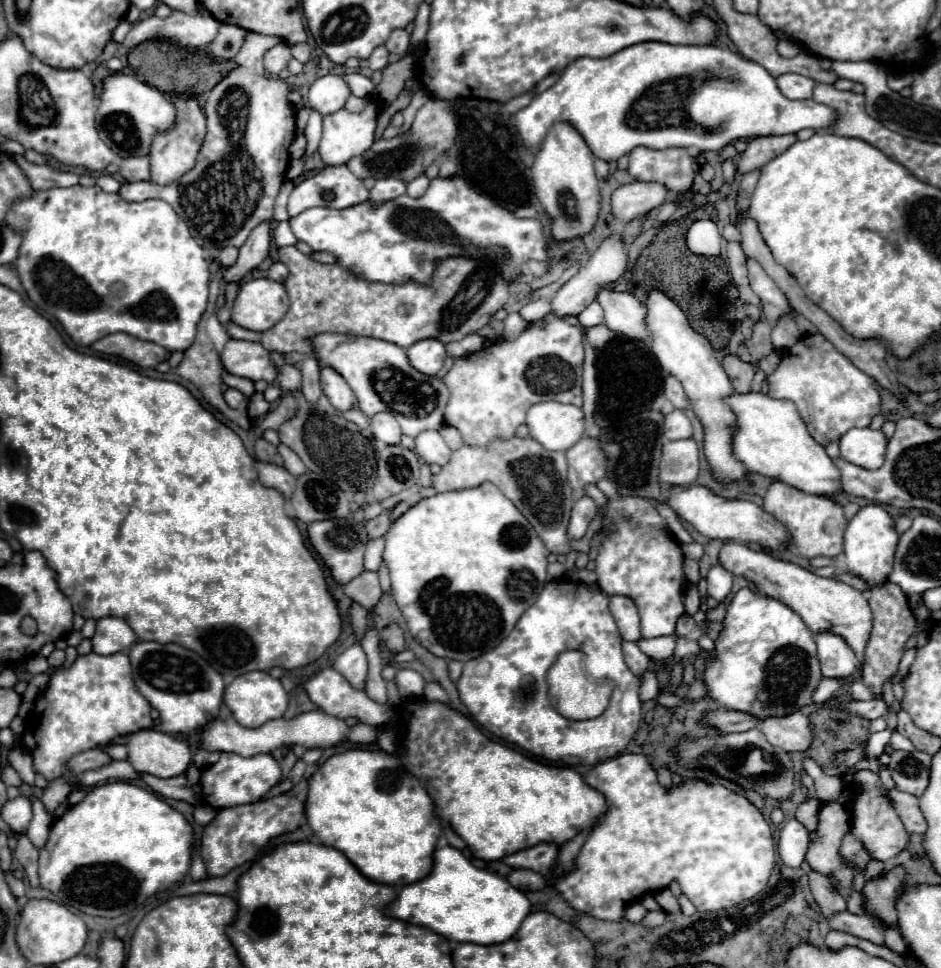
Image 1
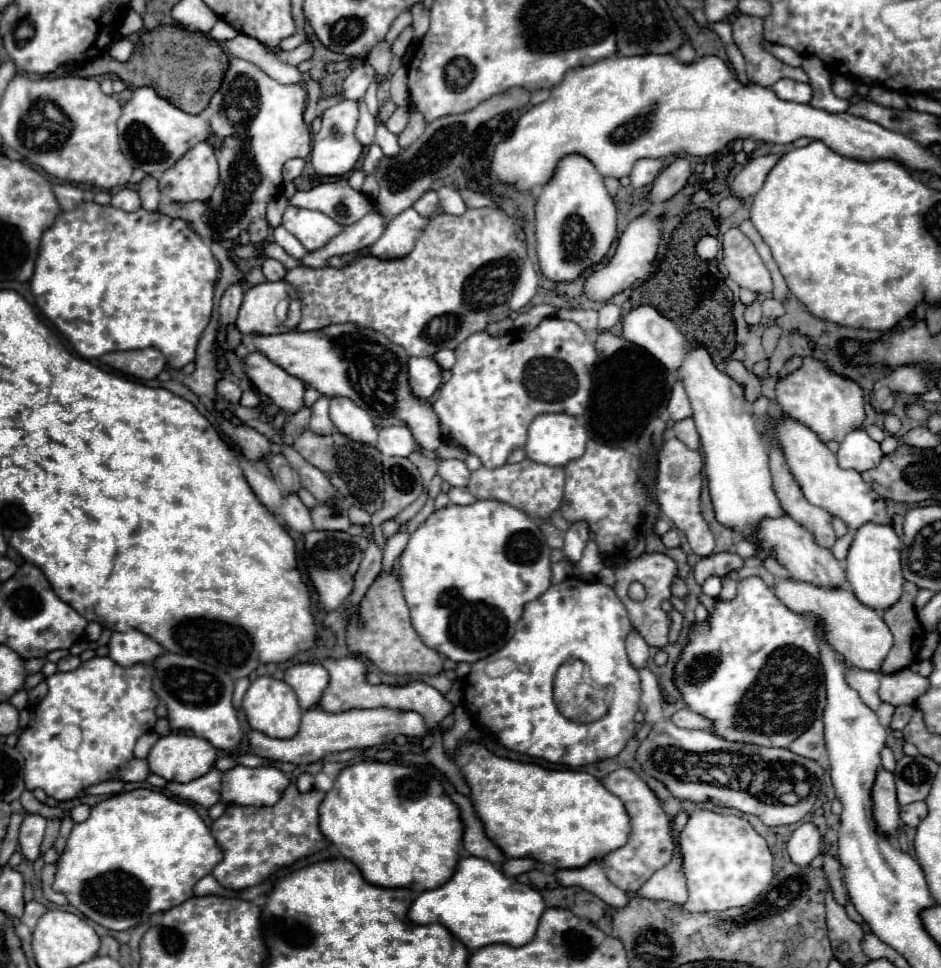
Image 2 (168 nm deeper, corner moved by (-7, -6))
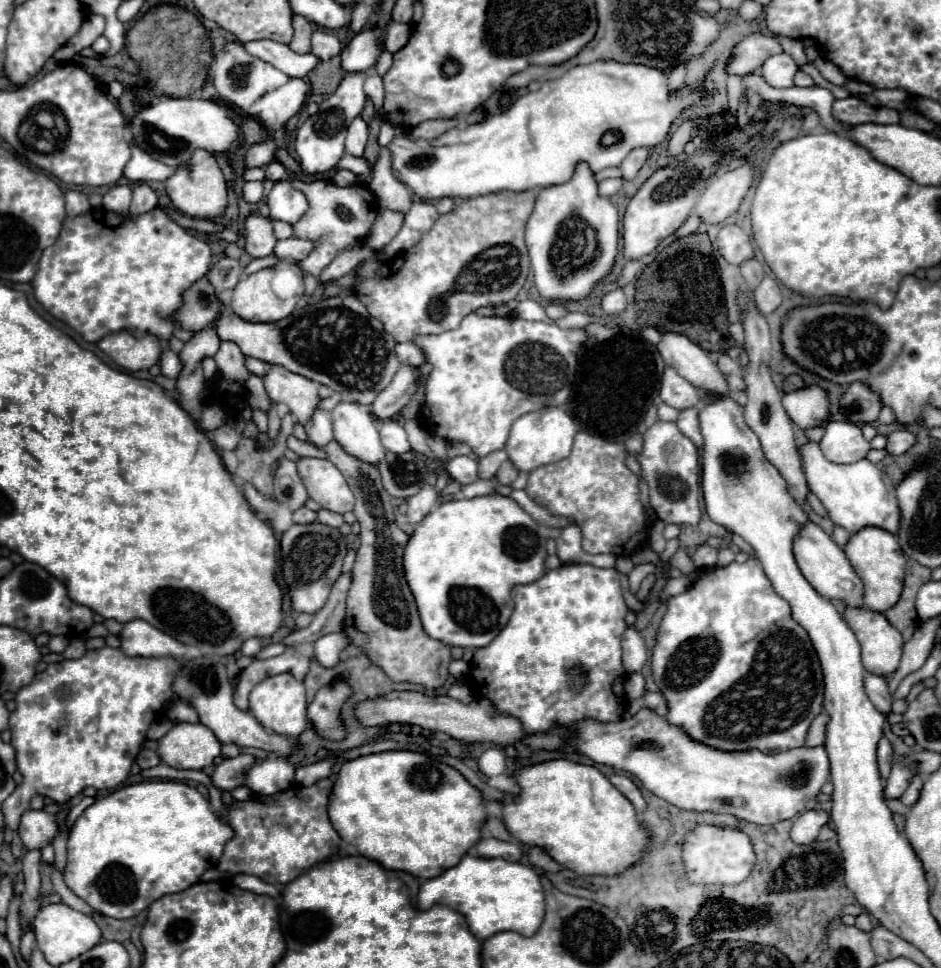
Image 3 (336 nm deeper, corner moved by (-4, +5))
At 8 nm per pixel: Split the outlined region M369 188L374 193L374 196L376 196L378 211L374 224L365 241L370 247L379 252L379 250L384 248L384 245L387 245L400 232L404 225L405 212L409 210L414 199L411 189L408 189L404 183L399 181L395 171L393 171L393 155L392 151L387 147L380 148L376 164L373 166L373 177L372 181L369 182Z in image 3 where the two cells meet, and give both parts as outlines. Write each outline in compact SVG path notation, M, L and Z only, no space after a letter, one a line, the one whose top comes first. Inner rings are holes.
M381 147L373 166L369 188L376 196L378 207L391 208L405 213L412 205L414 195L393 171L393 155L387 147Z
M378 207L374 224L365 239L366 243L379 252L400 232L404 221L405 213L391 208Z

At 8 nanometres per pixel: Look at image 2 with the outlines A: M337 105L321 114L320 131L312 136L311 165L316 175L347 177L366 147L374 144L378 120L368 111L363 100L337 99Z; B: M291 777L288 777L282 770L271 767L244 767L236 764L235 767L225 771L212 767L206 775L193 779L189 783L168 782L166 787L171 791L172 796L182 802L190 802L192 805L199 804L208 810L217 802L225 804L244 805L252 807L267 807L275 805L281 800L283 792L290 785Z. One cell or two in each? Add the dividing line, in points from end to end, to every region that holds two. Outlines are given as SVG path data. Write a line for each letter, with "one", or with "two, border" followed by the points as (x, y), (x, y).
A: two, border (358, 100), (359, 115), (354, 129), (354, 136), (364, 148)
B: two, border (224, 773), (221, 779), (221, 800)

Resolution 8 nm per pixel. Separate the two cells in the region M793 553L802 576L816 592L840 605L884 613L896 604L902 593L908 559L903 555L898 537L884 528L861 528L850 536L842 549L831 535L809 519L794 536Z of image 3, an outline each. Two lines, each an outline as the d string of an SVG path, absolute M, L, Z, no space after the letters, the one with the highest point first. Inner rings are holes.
M807 520L793 539L794 559L802 576L822 597L852 607L863 607L863 585L844 550L818 524Z
M866 526L850 536L843 550L862 582L863 607L884 613L896 604L902 593L908 561L903 555L898 537L884 528Z

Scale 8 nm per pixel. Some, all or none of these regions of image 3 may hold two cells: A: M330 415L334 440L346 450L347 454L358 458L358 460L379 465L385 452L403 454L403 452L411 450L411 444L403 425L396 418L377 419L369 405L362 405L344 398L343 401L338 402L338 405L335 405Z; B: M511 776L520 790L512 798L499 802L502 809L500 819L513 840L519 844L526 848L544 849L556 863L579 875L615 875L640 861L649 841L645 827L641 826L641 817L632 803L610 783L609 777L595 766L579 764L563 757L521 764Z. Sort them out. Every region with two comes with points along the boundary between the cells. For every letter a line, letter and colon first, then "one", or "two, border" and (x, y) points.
A: two, border (380, 420), (378, 422), (379, 440), (387, 451)
B: one

